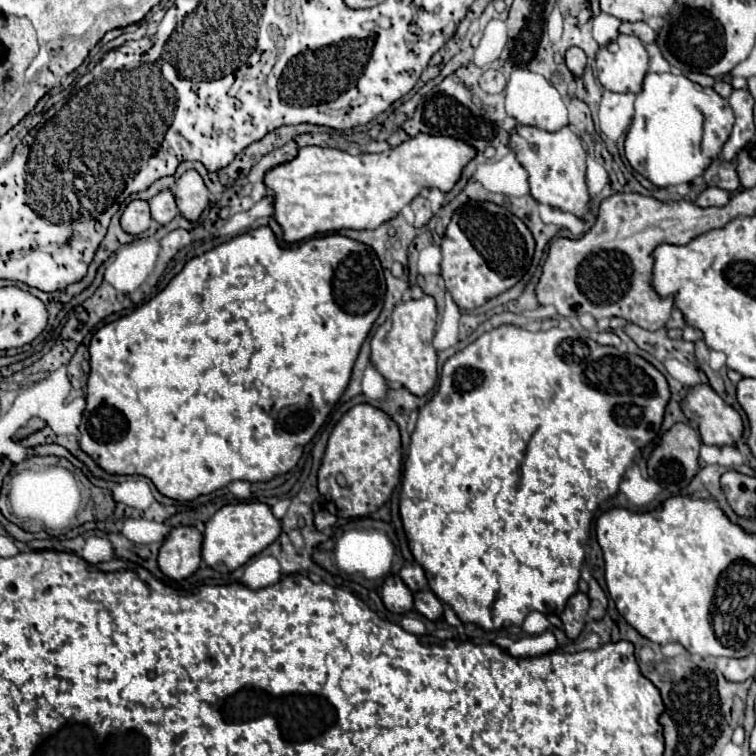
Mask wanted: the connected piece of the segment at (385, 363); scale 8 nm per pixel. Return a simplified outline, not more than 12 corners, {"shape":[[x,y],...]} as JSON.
{"shape":[[435,298],[399,302],[371,362],[415,396],[437,380]]}

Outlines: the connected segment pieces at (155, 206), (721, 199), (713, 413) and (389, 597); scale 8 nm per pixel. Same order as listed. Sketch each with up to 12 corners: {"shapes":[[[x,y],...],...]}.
{"shapes":[[[169,190],[149,200],[151,216],[159,224],[171,222],[179,214]],[[705,188],[695,204],[725,206],[729,192],[721,188]],[[709,384],[691,386],[683,414],[705,444],[735,444],[743,420]],[[393,574],[381,588],[383,604],[395,614],[413,608],[411,590]]]}

